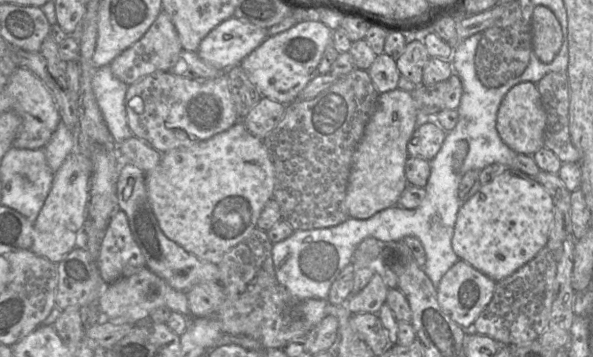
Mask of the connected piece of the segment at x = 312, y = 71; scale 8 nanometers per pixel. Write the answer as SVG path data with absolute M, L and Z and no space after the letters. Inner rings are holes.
M305 20L275 36L267 37L240 65L262 97L284 105L294 102L299 93L317 75L325 48L333 31L319 20Z

